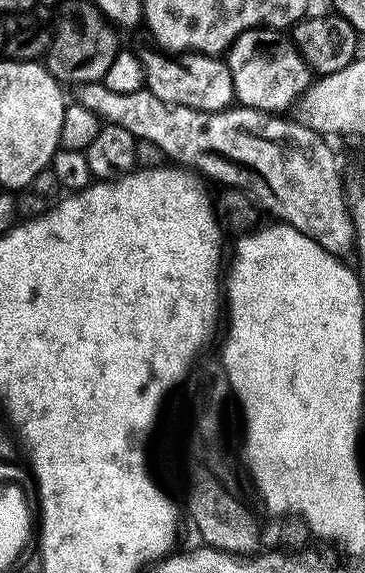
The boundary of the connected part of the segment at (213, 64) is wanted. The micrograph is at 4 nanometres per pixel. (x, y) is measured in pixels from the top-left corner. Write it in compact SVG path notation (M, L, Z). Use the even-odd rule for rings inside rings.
M155 46L135 48L142 61L144 85L154 97L167 103L182 105L199 111L222 111L234 103L234 85L230 81L230 69L223 58L201 55L195 51L169 53Z

